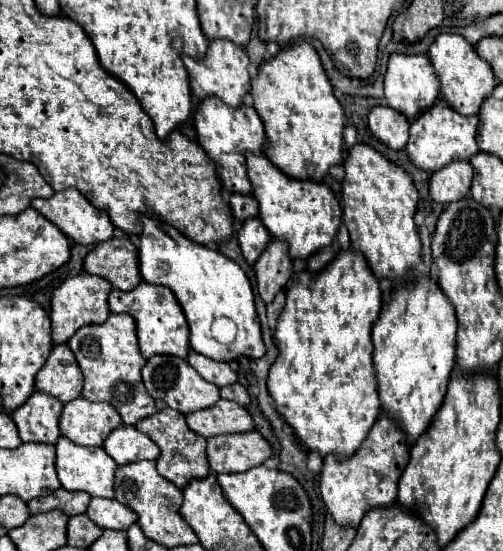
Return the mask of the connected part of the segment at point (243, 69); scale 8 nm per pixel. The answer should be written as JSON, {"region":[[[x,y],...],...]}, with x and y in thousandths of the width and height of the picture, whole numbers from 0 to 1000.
{"region":[[[419,73],[412,83],[412,94],[404,105],[388,109],[380,102],[364,105],[364,116],[376,131],[376,145],[380,145],[380,167],[392,178],[408,178],[408,174],[431,174],[439,178],[447,189],[455,189],[459,196],[471,196],[483,189],[483,181],[491,178],[495,163],[499,163],[499,138],[495,138],[495,105],[491,94],[463,80],[459,73]]]}

